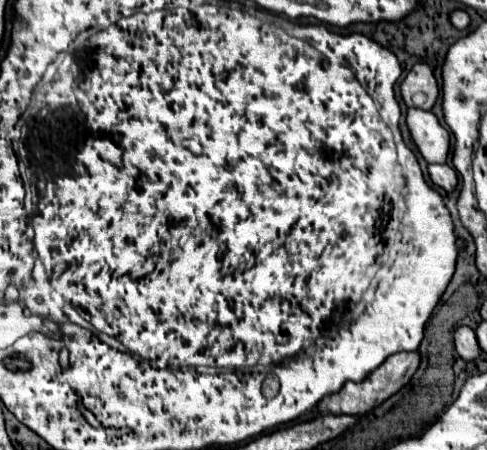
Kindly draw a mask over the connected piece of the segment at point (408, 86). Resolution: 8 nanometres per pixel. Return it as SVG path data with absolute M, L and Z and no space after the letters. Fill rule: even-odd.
M418 62L418 64L414 64L414 68L408 72L408 76L406 76L406 80L402 82L400 90L402 90L402 98L404 98L404 102L406 102L408 106L412 106L412 96L414 96L416 92L426 92L426 94L428 94L428 100L426 100L426 104L424 104L422 108L432 110L432 106L434 106L434 102L436 102L436 98L438 98L438 90L440 90L440 88L438 88L438 82L436 82L436 76L434 76L432 66L426 64L426 62Z

